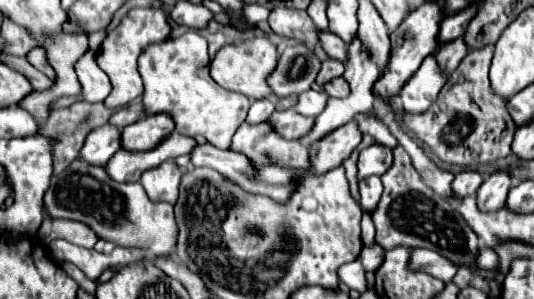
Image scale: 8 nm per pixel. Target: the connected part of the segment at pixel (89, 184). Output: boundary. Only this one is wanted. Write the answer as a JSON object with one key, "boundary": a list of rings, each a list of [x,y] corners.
{"boundary":[[[73,161],[63,173],[53,175],[51,187],[45,193],[45,215],[75,219],[89,225],[101,239],[111,241],[121,247],[135,247],[145,251],[149,257],[171,257],[177,245],[177,221],[173,215],[173,205],[149,201],[141,183],[117,183],[107,177],[103,167],[93,167],[83,161]]]}

